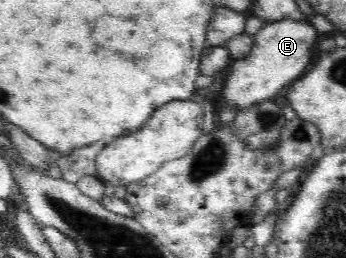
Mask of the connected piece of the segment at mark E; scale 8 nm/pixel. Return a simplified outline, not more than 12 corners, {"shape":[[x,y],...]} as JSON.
{"shape":[[309,20],[266,22],[220,95],[239,112],[311,65]]}

